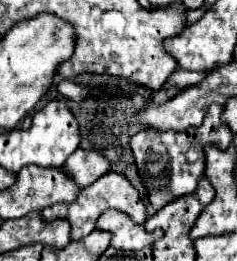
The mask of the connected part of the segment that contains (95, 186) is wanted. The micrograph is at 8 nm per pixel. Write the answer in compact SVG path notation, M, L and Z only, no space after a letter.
M110 171L110 173L102 175L98 181L94 181L92 185L80 189L78 197L68 205L64 219L66 219L66 221L70 223L70 227L72 227L70 239L72 239L72 241L80 241L80 239L84 239L88 233L92 233L94 227L96 227L96 219L98 219L106 209L124 211L124 213L130 215L130 219L132 219L134 223L144 223L144 221L146 221L146 207L144 207L144 203L142 203L142 199L140 199L140 193L128 183L128 179L126 179L124 175Z

